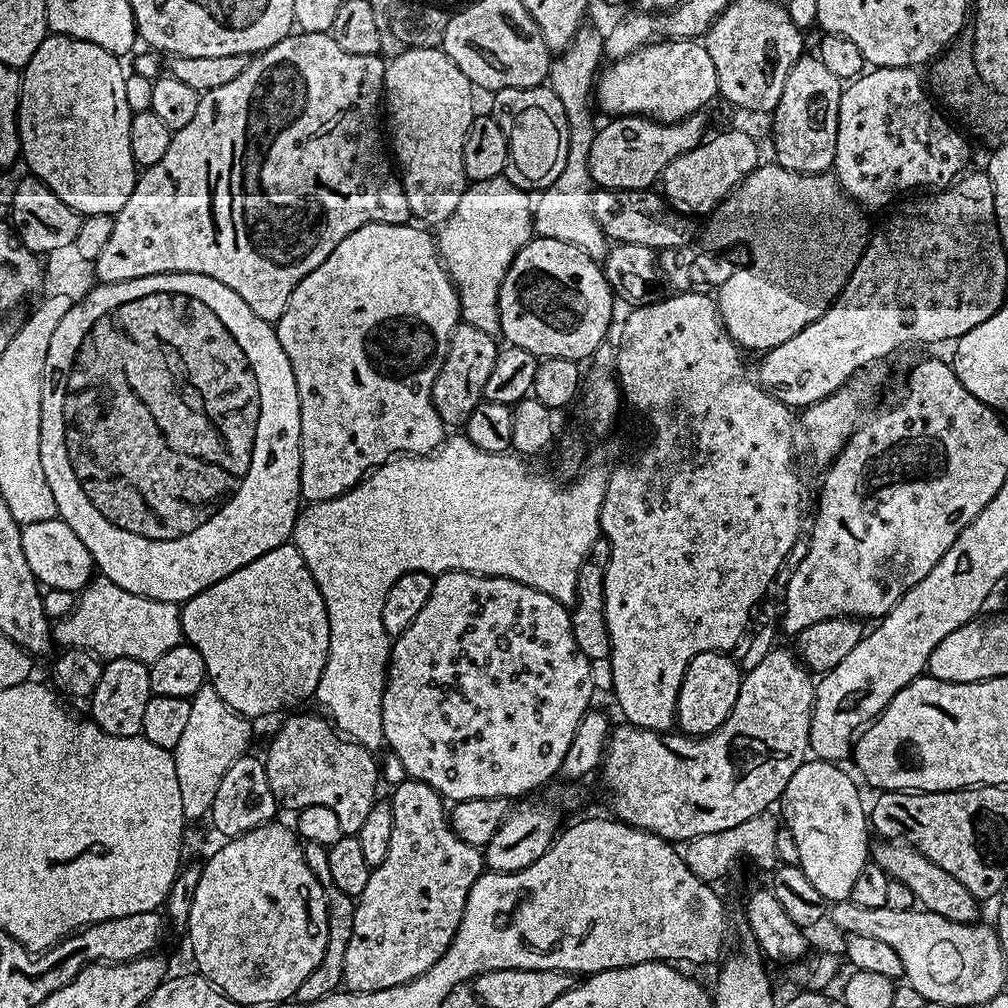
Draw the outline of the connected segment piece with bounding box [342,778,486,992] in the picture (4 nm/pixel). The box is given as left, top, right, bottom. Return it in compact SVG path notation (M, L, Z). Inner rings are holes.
M405 778L391 792L394 831L390 833L390 850L386 853L386 862L372 869L366 890L362 890L356 900L354 930L350 934L350 946L346 946L342 984L350 992L386 990L410 982L430 970L430 966L446 954L462 922L470 890L486 868L481 849L470 846L470 842L464 842L454 834L446 801L440 793L426 786L426 782L411 778Z

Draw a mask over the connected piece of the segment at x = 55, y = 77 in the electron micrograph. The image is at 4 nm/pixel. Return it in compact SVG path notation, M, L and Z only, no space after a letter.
M49 34L44 37L42 46L34 50L34 58L30 58L30 62L22 69L18 119L20 121L20 155L23 163L28 163L27 171L37 180L42 181L47 188L54 190L54 194L58 194L58 198L62 198L62 202L66 202L66 206L80 213L81 217L94 214L115 217L116 213L122 210L122 206L126 206L130 194L134 194L134 186L138 179L138 165L134 162L134 154L130 154L130 122L133 112L130 106L126 106L126 82L124 81L126 69L120 64L123 63L117 57L102 50L102 46L94 46L94 42Z

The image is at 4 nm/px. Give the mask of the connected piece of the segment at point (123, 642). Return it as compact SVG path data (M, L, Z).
M96 578L79 593L71 616L55 621L54 640L61 649L81 648L105 661L130 658L151 662L182 642L180 608L170 602L130 594L130 590L122 590L114 582Z

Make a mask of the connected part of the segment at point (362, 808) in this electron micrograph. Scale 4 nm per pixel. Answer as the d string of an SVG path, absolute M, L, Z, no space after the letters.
M300 712L273 734L268 753L262 756L266 778L277 805L284 807L285 804L291 810L330 806L330 810L338 814L345 836L355 836L362 830L370 806L378 799L376 783L379 785L382 780L378 760L369 748L341 736L323 715L320 716Z

